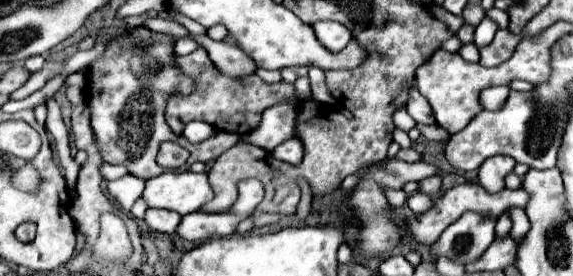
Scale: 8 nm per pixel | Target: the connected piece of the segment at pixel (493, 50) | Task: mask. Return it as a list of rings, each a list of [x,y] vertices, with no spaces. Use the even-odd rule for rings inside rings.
[[[499,29],[495,33],[495,39],[487,47],[479,49],[479,53],[481,53],[481,61],[479,63],[483,67],[495,67],[495,65],[507,61],[513,55],[519,39],[521,37],[513,35],[509,29]]]

